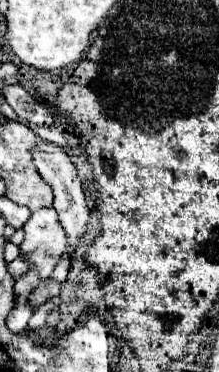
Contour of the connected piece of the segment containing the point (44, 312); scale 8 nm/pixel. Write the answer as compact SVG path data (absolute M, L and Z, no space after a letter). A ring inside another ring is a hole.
M50 301L44 303L42 307L38 307L38 309L34 311L34 315L30 317L30 323L28 323L26 331L38 331L52 313L54 313L54 303L50 303Z

